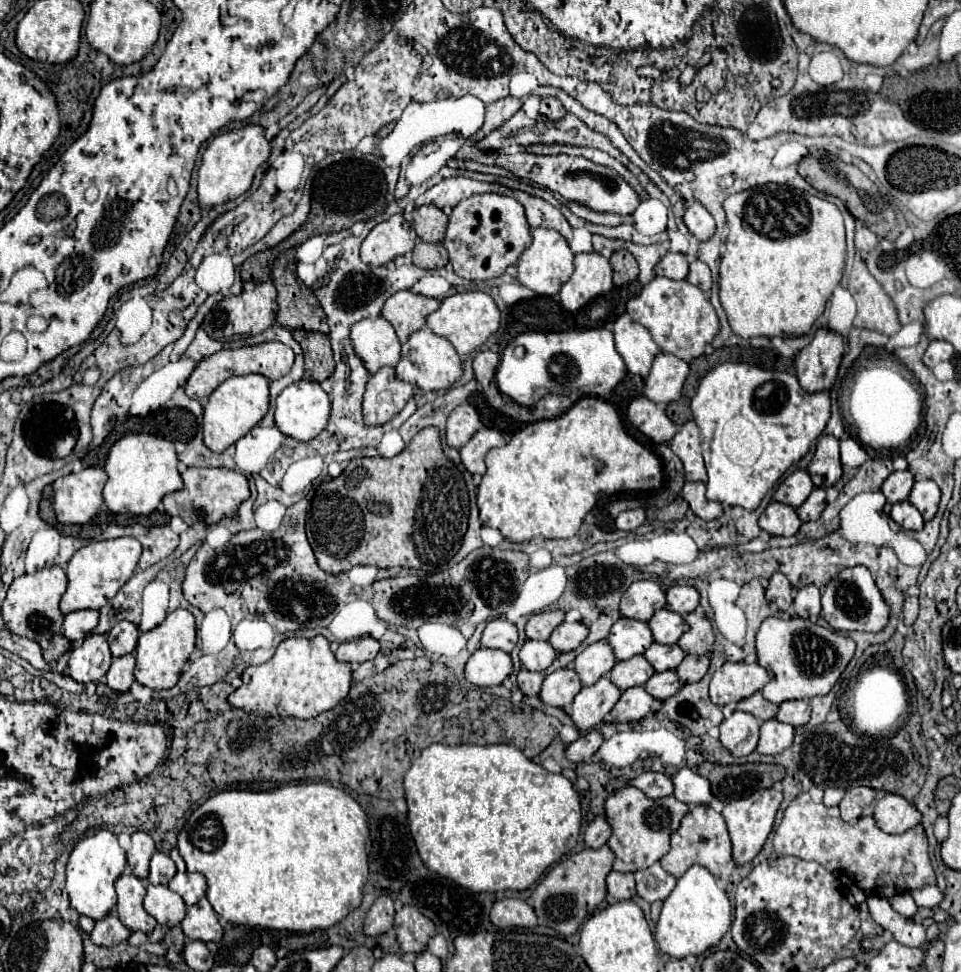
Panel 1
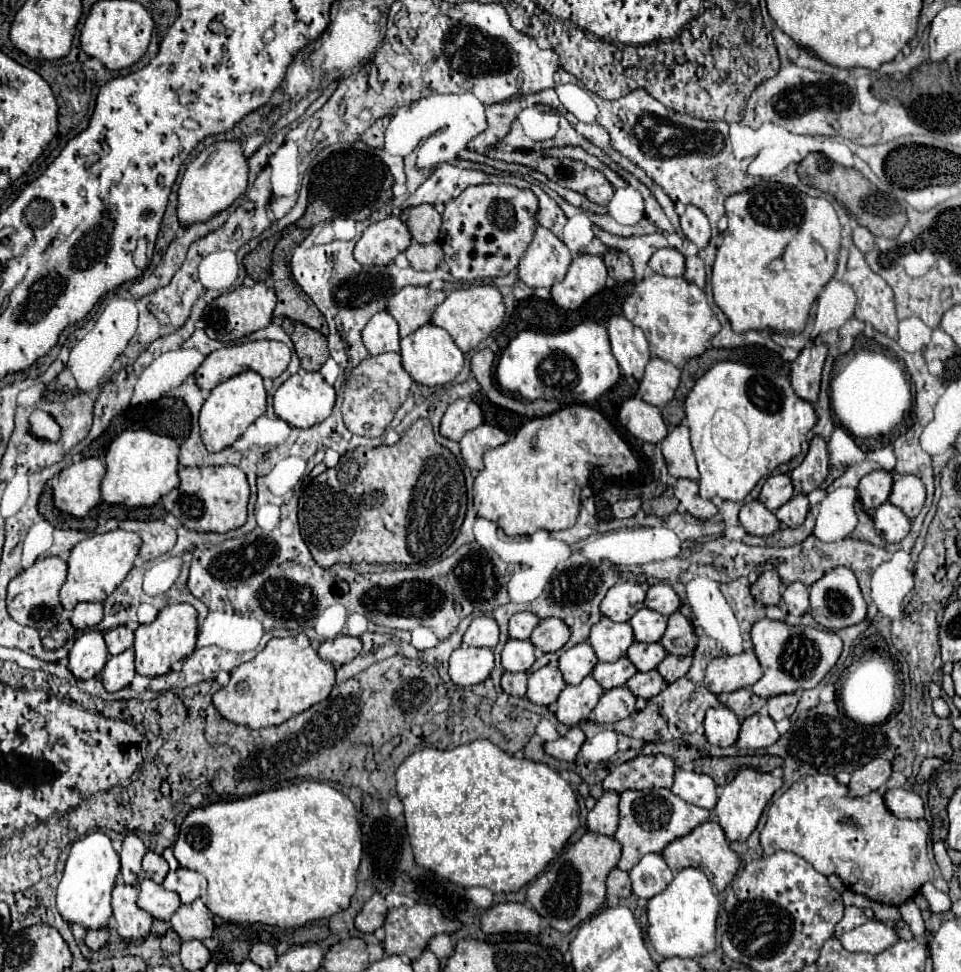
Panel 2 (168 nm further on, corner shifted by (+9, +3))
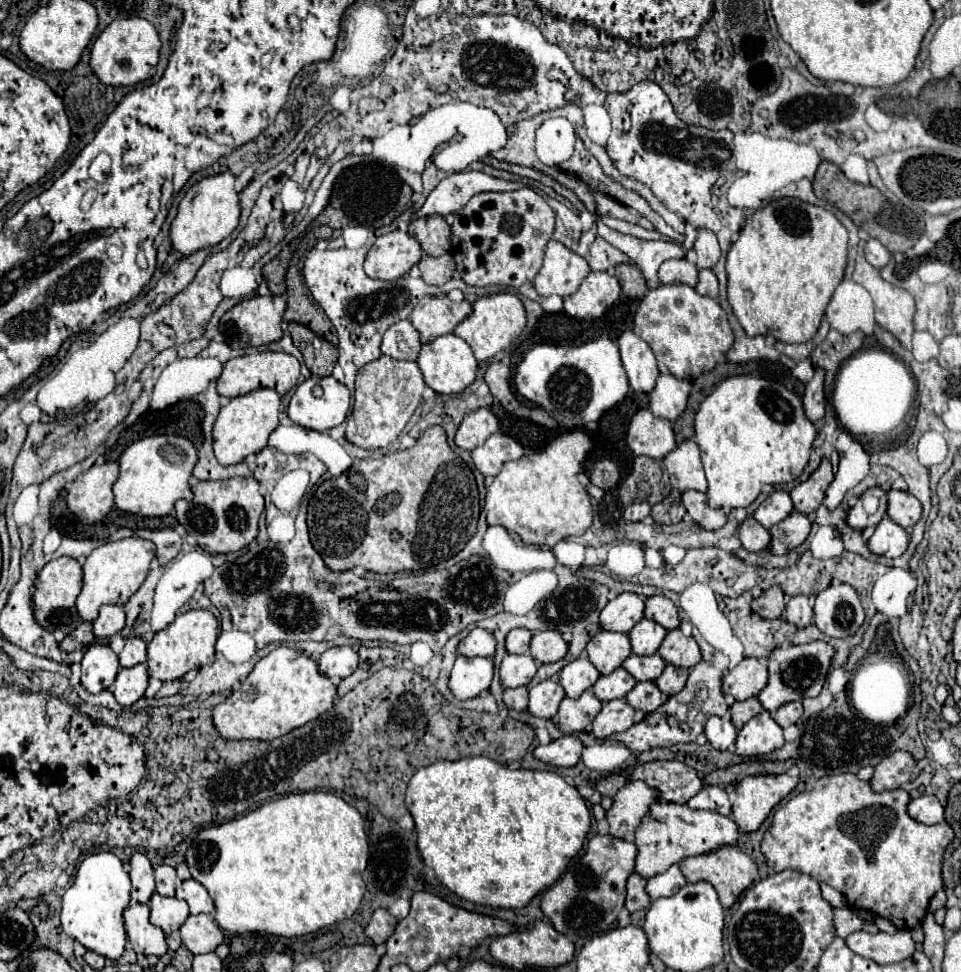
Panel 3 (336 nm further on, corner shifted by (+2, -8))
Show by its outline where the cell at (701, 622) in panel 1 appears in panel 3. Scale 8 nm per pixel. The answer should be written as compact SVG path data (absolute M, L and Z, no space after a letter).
M672 629L668 631L666 639L662 641L658 653L662 655L662 659L674 667L682 667L682 669L690 669L700 661L700 649L698 643L692 637L684 637L680 629Z

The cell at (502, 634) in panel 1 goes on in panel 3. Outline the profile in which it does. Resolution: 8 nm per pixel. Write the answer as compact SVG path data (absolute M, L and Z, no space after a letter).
M472 629L458 645L458 653L464 657L494 657L494 651L496 639L486 629Z

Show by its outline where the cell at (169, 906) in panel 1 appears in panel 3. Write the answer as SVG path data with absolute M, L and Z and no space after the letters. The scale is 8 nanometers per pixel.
M158 893L152 895L150 903L150 921L160 927L164 933L172 933L182 927L188 919L188 905L176 897L162 897Z

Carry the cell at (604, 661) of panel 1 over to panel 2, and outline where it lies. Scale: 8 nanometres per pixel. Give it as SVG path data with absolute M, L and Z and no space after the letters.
M581 642L559 656L559 670L567 684L579 684L585 676L591 674L597 664L597 656L589 642Z

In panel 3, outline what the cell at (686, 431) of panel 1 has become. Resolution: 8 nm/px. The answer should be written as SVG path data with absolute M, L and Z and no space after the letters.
M686 439L664 459L664 465L670 473L670 485L678 491L702 491L706 493L706 477L700 461L700 451L694 439Z

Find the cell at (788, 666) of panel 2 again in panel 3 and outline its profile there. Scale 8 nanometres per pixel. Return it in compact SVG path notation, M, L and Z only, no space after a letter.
M812 641L806 645L788 645L788 647L772 649L768 657L768 673L770 673L768 685L758 695L764 709L772 713L784 703L800 701L802 697L818 697L828 677L834 655L836 655L836 649L826 641Z

